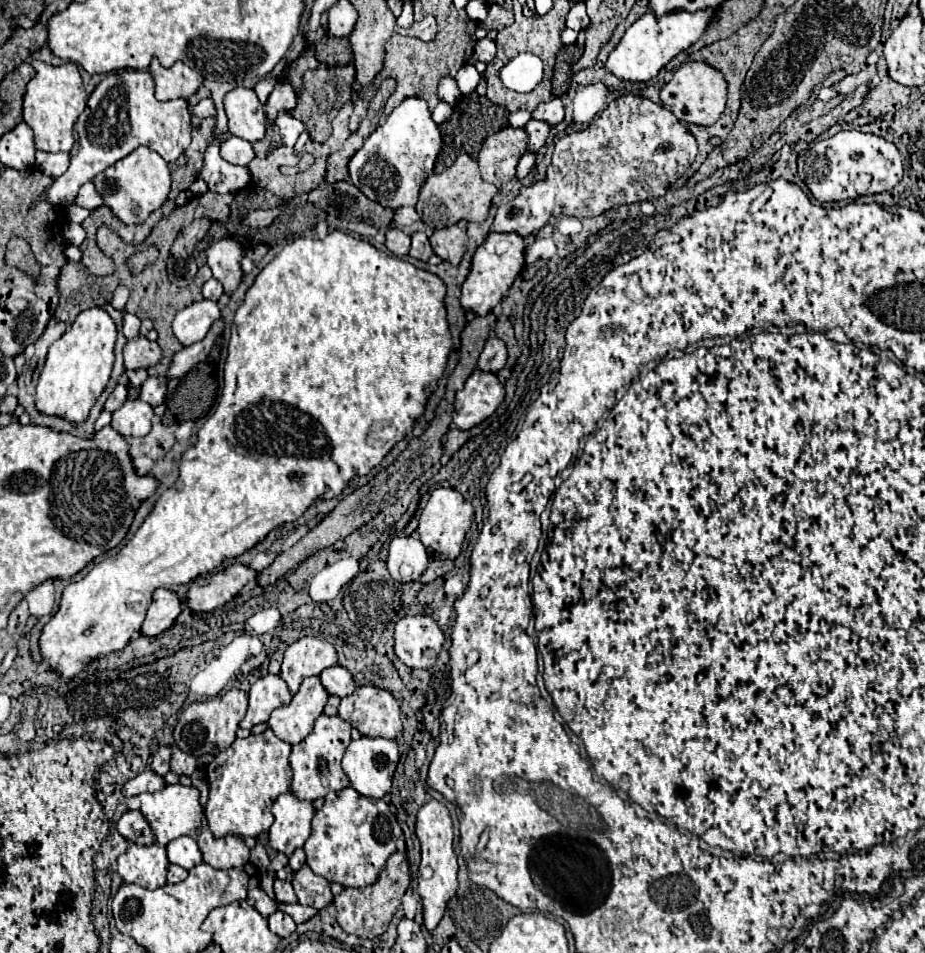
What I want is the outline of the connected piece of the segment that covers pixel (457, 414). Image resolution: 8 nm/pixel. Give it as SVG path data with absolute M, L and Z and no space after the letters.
M475 369L465 381L465 387L457 393L453 423L459 429L471 429L473 425L485 421L501 405L505 397L505 387L497 373Z

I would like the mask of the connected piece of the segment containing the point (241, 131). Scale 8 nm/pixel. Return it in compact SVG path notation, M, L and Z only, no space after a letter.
M237 87L225 95L225 111L229 117L229 133L255 143L265 135L263 103L253 89Z

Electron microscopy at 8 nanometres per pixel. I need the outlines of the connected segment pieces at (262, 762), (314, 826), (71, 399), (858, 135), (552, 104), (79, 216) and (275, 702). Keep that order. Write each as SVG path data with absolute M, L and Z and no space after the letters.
M267 729L261 735L235 739L225 751L215 755L215 759L207 765L209 799L205 805L207 825L215 837L259 837L269 831L273 823L271 805L291 787L289 753L291 745Z
M353 787L341 789L341 791L329 791L325 797L325 803L319 811L315 811L311 821L311 837L305 841L305 863L311 867L315 875L325 877L329 883L341 883L343 887L367 887L375 883L379 877L379 871L385 867L389 855L397 851L397 839L403 835L395 811L391 811L391 805L383 799L369 799L365 795L359 795Z
M103 307L81 311L71 327L63 333L63 337L57 339L47 353L47 361L37 383L37 409L45 415L61 415L71 423L85 421L91 405L103 393L111 377L111 367L115 361L115 341L117 325Z
M839 131L829 139L817 141L799 157L799 177L821 203L857 199L859 195L893 189L903 179L903 159L899 149L883 137L861 131Z
M553 97L547 103L539 103L539 107L533 111L533 119L545 121L547 125L557 125L563 121L563 103L561 97Z
M71 205L71 207L67 207L67 217L69 217L69 221L83 223L89 215L91 215L91 211L89 211L89 209L83 209L83 207L79 207L79 205Z
M265 675L257 679L249 689L249 709L239 727L251 729L257 723L265 723L271 711L287 705L291 697L287 683L279 675Z

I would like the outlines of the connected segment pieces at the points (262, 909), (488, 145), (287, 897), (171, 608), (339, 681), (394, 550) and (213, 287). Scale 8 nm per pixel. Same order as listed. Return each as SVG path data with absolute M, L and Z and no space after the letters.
M255 887L255 889L249 891L247 903L251 903L251 907L255 907L263 917L269 917L269 915L273 915L273 913L277 911L277 909L275 909L275 901L269 899L269 897L263 893L263 889L259 889L259 887Z
M505 127L483 141L479 151L481 177L495 187L501 187L515 175L515 167L521 155L527 151L527 133L525 129Z
M271 875L271 877L273 877L275 899L277 899L279 903L297 903L297 897L295 897L295 891L293 891L291 883L289 883L289 881L281 881L281 879L277 879L275 875Z
M157 589L141 625L141 635L159 635L167 631L181 613L181 601L171 589Z
M339 665L329 667L319 675L319 679L329 695L337 695L343 699L355 691L355 681L345 667L339 667Z
M417 535L393 537L389 545L387 567L395 581L399 583L419 581L427 565L429 565L429 557Z
M209 279L209 281L203 285L203 297L205 297L205 299L217 301L223 293L225 293L225 291L223 291L223 285L221 285L217 279Z

